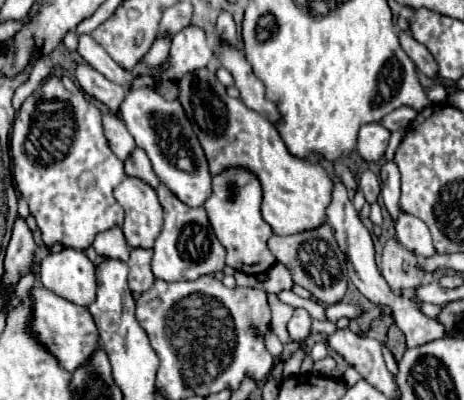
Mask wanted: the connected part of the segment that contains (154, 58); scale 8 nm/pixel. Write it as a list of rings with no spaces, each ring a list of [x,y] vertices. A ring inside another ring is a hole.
[[[169,36],[159,38],[159,40],[151,46],[151,50],[149,50],[149,54],[143,58],[143,62],[145,62],[147,66],[161,66],[161,64],[167,60],[167,56],[169,56],[169,48],[171,48],[171,38],[169,38]]]

